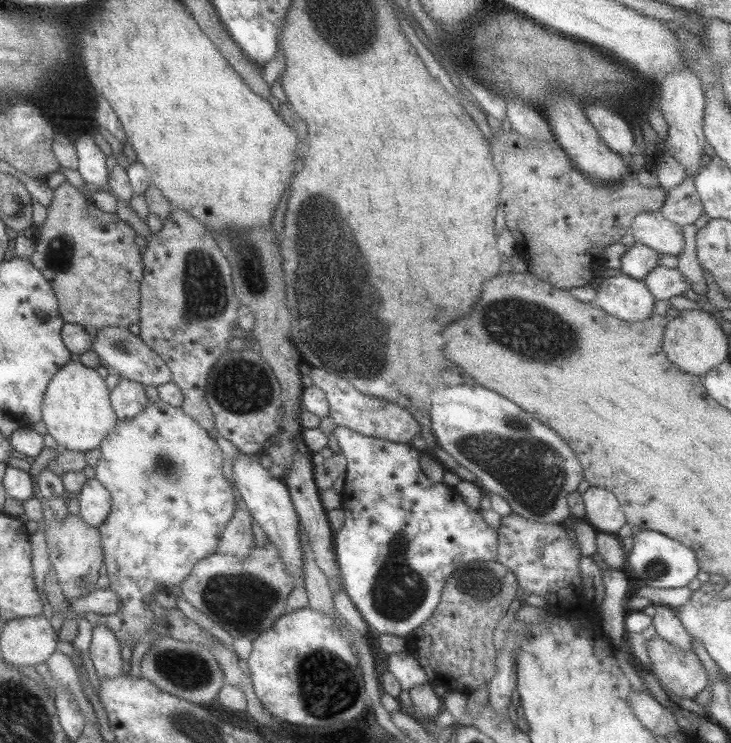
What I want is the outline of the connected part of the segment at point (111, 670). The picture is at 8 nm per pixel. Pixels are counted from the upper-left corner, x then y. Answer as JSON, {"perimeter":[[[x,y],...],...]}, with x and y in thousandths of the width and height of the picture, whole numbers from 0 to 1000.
{"perimeter":[[[144,838],[126,841],[122,884],[137,917],[152,914],[166,906],[163,865]]]}

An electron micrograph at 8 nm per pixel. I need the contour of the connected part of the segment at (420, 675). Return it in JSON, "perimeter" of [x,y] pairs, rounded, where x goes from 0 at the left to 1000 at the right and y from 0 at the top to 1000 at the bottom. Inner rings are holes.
{"perimeter":[[[557,875],[543,878],[543,880],[531,880],[529,903],[540,911],[551,929],[560,929],[570,921],[584,919],[584,907],[573,896],[568,883]]]}

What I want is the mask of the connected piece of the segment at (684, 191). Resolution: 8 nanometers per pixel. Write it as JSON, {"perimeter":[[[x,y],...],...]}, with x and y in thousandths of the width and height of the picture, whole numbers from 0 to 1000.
{"perimeter":[[[940,236],[929,249],[912,256],[902,285],[929,304],[948,301],[959,291],[962,277],[945,236]]]}

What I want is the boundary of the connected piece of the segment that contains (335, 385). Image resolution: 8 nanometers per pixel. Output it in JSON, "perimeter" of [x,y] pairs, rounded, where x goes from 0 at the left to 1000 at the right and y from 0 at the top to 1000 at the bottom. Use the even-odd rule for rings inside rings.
{"perimeter":[[[421,493],[420,501],[427,511],[427,518],[436,522],[449,541],[449,557],[456,563],[461,575],[472,575],[479,580],[490,581],[497,587],[535,592],[540,596],[561,598],[568,587],[575,587],[575,571],[565,564],[558,552],[508,532],[491,528],[483,517],[461,502],[442,501],[436,495]]]}

